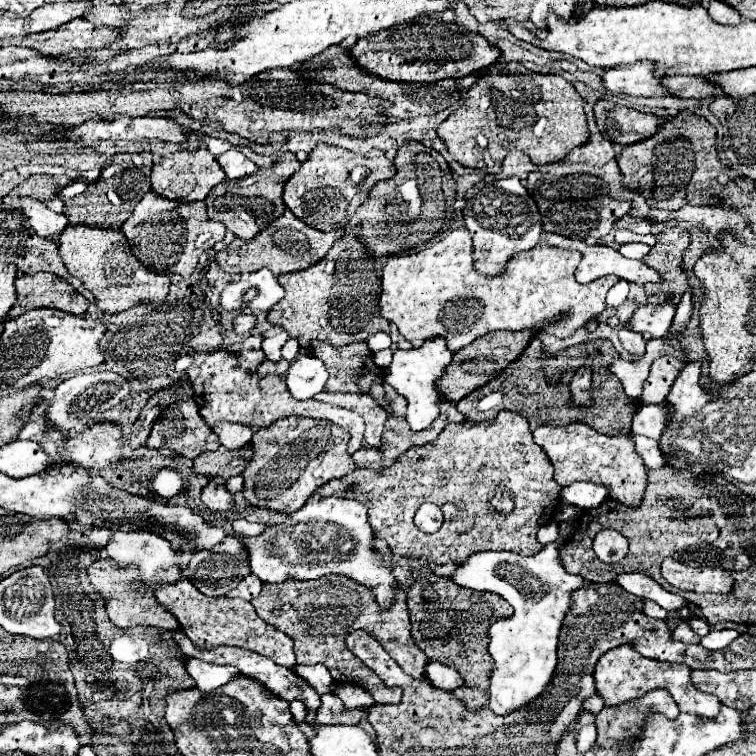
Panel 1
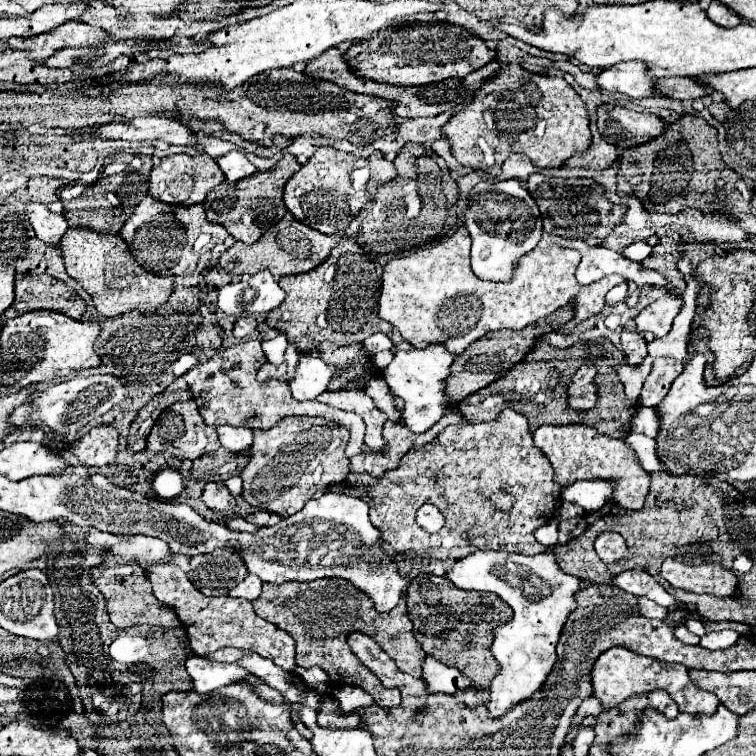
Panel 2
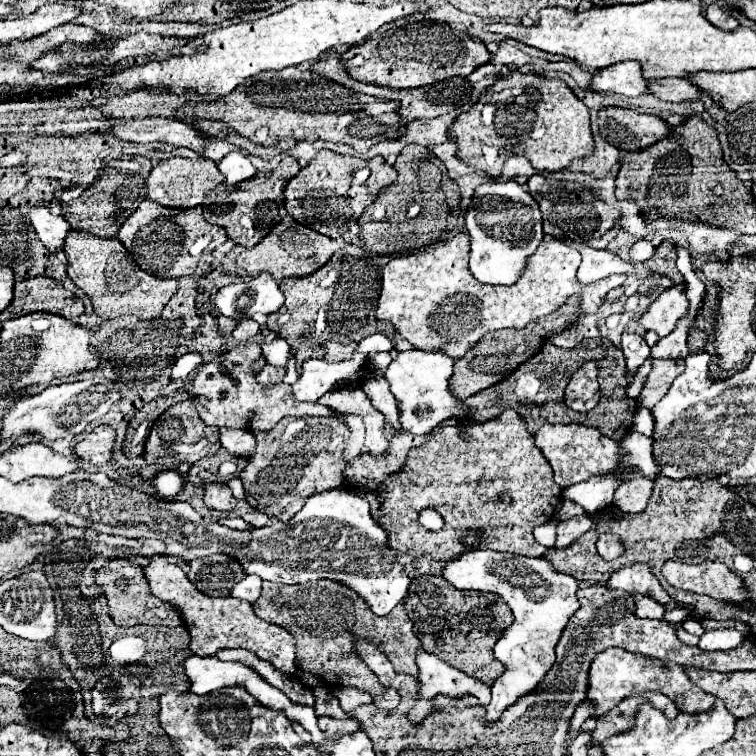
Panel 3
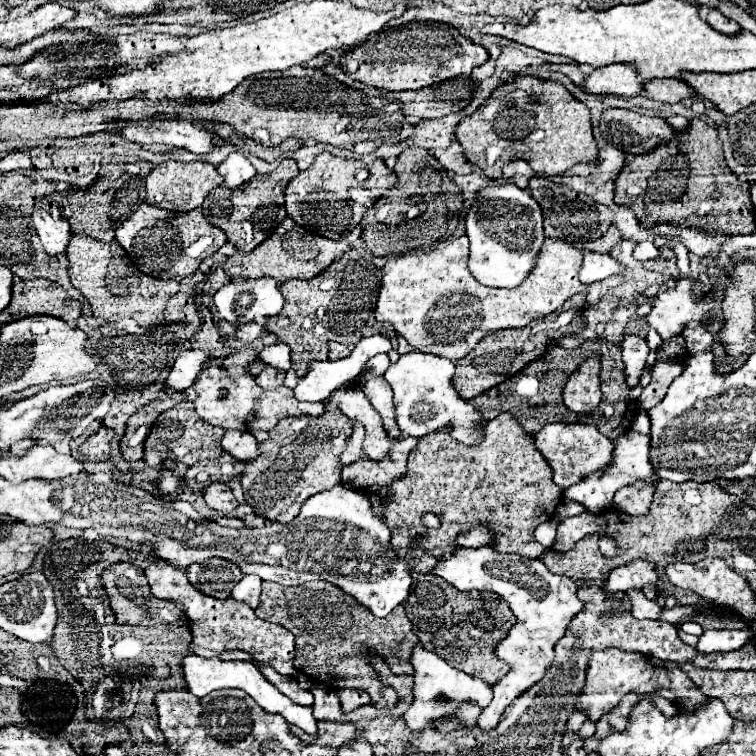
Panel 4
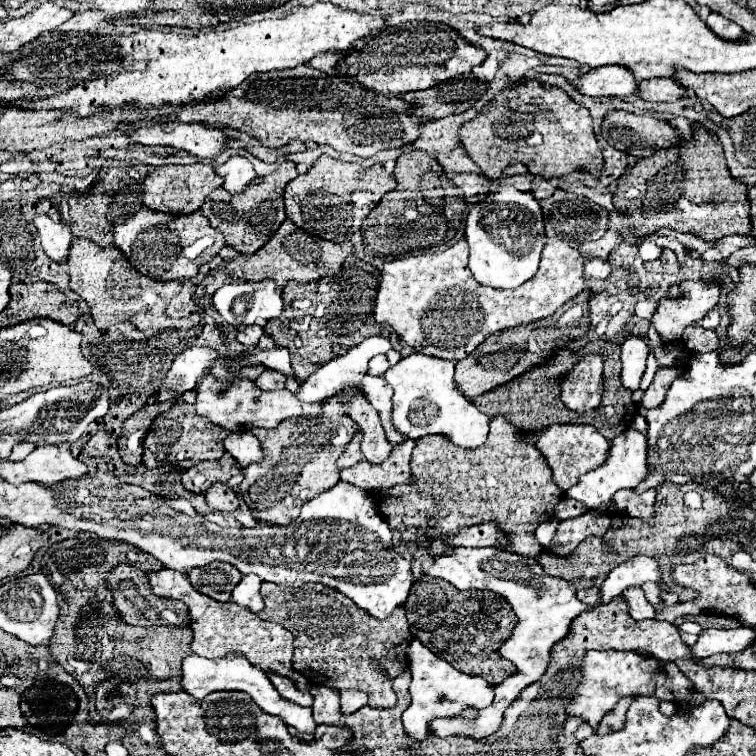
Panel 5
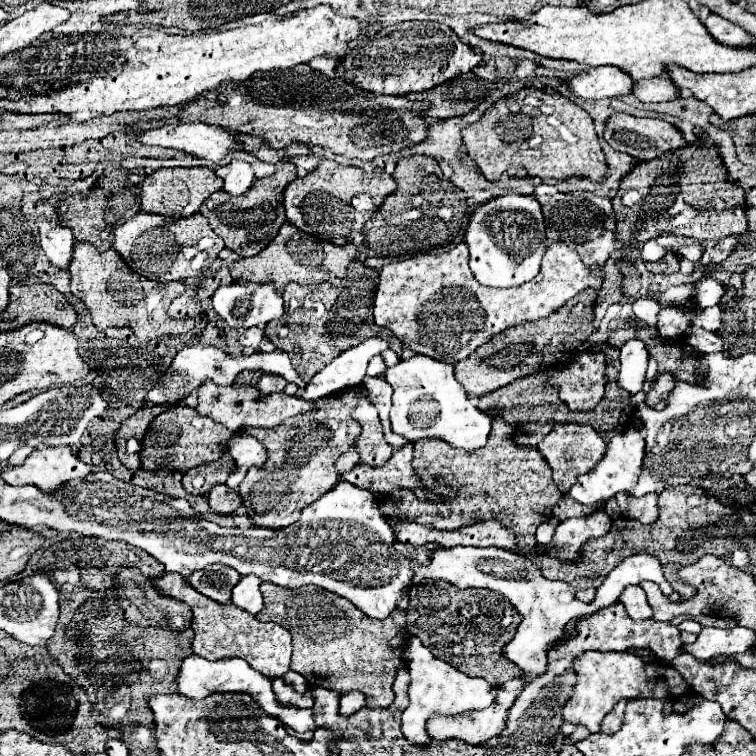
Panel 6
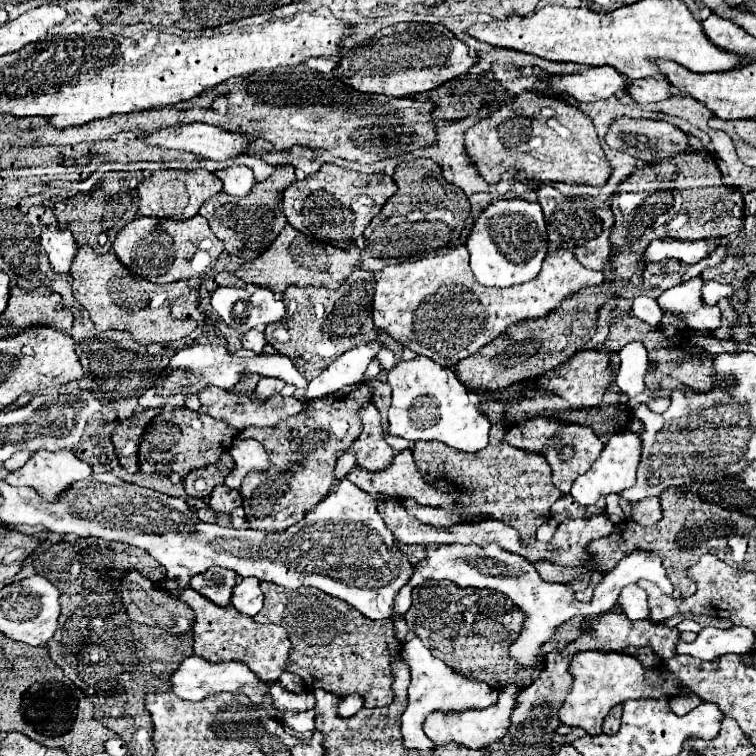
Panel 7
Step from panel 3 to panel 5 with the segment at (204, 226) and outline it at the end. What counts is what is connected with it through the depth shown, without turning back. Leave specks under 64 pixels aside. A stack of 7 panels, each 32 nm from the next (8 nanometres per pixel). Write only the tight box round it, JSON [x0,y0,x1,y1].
[114,208,226,282]

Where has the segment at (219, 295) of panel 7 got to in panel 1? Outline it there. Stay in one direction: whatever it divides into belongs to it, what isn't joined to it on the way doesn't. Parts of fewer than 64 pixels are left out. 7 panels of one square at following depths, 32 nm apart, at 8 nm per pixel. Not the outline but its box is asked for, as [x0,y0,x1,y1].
[220,268,284,314]

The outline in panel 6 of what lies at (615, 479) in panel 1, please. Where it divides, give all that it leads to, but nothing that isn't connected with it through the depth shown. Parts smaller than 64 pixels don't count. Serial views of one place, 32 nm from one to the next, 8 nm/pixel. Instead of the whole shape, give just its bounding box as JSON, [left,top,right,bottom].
[540,424,660,524]

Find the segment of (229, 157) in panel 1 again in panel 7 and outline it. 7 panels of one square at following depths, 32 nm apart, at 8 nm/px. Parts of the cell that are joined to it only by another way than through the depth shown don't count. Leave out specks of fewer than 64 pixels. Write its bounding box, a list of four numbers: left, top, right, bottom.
[216,166,254,196]

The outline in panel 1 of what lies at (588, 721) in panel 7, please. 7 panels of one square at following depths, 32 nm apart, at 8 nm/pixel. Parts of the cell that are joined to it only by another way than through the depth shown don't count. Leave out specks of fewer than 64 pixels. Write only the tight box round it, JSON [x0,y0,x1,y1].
[594,646,720,718]

